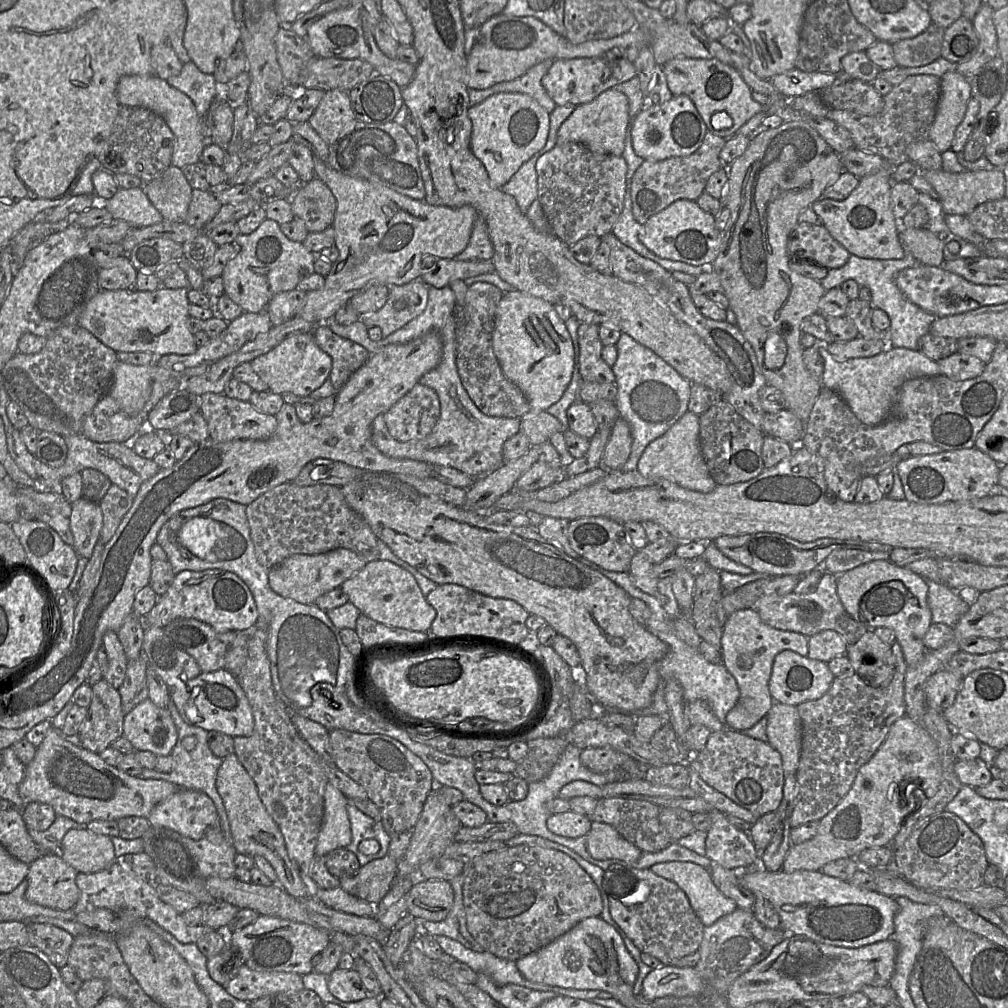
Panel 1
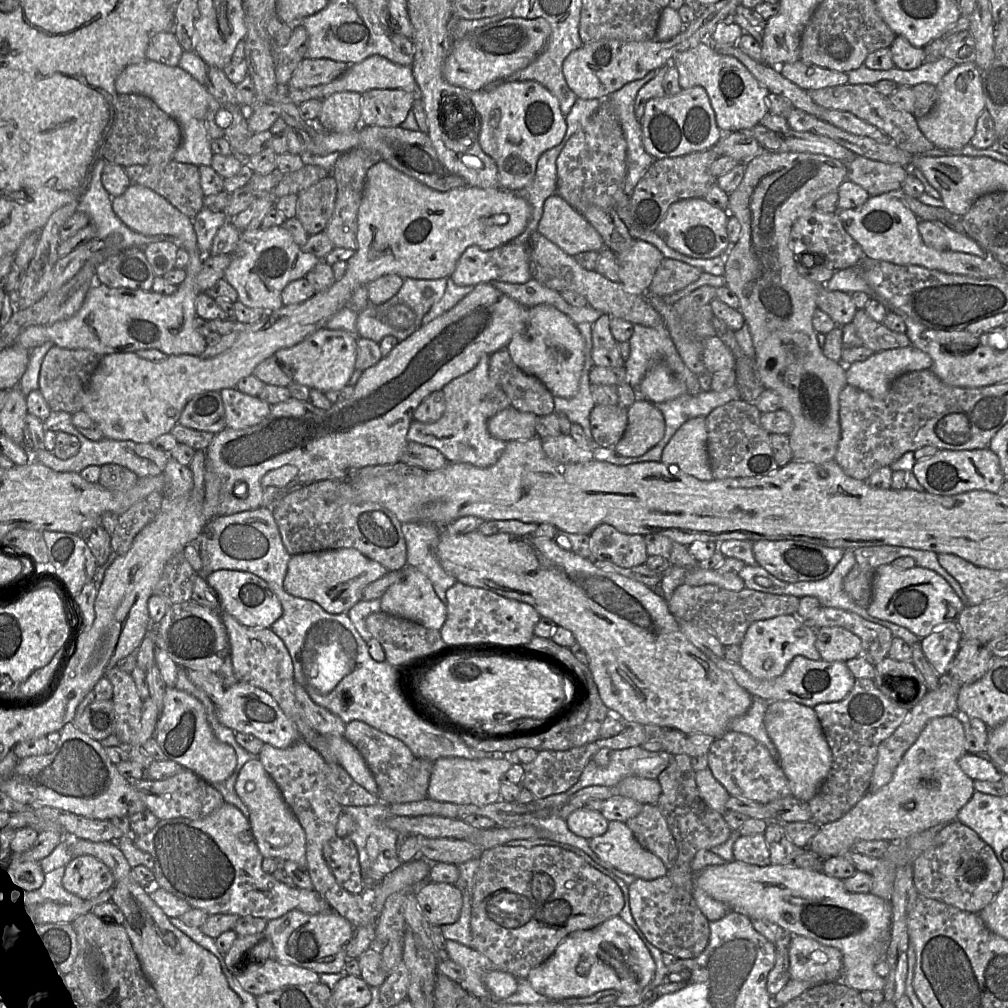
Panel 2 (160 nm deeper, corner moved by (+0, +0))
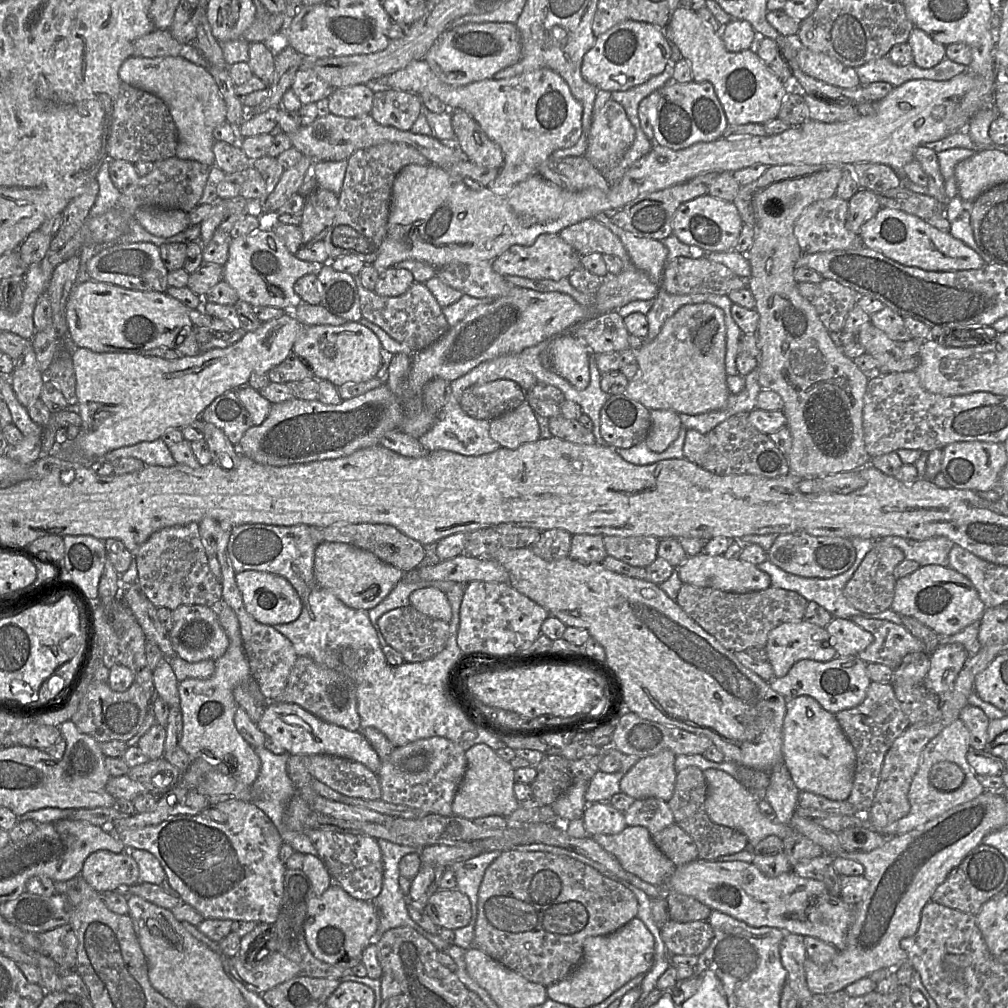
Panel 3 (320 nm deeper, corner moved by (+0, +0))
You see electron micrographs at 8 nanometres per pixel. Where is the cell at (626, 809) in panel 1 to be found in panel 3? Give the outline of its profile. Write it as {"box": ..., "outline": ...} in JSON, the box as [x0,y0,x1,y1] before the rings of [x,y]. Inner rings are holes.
{"box":[652,823,698,867],"outline":[[[676,823],[653,834],[652,839],[676,867],[698,859],[698,849],[693,839]]]}

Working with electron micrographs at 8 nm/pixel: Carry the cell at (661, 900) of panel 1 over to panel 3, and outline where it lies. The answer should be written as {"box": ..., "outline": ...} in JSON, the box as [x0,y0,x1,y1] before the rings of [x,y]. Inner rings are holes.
{"box":[659,919,714,956],"outline":[[[669,919],[659,929],[670,955],[699,956],[714,936],[708,921],[681,923]]]}

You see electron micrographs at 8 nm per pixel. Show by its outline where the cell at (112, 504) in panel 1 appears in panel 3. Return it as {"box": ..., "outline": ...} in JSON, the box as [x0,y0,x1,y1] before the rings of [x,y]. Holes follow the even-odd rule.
{"box":[132,523,222,611],"outline":[[[197,523],[164,528],[132,554],[138,571],[138,587],[155,607],[171,611],[181,605],[212,607],[222,600],[222,586],[209,566]]]}

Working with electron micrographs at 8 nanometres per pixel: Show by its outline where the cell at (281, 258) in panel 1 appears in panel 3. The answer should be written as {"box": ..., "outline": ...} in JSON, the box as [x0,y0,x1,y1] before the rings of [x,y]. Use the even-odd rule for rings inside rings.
{"box":[224,226,322,312],"outline":[[[260,226],[257,231],[231,241],[229,257],[224,266],[224,280],[237,291],[240,301],[244,301],[253,307],[272,306],[285,312],[293,312],[302,302],[294,291],[295,282],[302,276],[318,274],[322,265],[318,262],[298,259],[295,254],[288,250],[280,236],[270,230],[268,226]]]}

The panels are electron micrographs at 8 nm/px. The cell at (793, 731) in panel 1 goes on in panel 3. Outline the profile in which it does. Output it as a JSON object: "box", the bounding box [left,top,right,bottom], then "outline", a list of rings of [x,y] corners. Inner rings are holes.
{"box":[782,696,856,801],"outline":[[[799,696],[788,699],[786,703],[782,736],[783,763],[795,786],[800,791],[811,792],[834,801],[847,800],[853,787],[856,754],[833,713],[826,711],[810,696]]]}

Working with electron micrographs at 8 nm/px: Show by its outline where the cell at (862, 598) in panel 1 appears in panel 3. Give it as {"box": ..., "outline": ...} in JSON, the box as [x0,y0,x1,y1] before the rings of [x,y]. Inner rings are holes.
{"box":[891,566,986,636],"outline":[[[920,566],[915,572],[898,578],[891,610],[909,616],[932,629],[938,636],[950,636],[979,622],[986,610],[971,581],[951,567]]]}

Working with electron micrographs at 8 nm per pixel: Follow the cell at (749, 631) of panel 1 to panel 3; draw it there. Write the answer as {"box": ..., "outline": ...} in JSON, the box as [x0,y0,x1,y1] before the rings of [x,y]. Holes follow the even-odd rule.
{"box":[764,619,841,677],"outline":[[[804,619],[798,622],[783,623],[771,630],[764,649],[767,653],[767,661],[771,664],[775,677],[785,676],[799,660],[827,662],[841,657],[831,646],[830,635],[826,629]]]}

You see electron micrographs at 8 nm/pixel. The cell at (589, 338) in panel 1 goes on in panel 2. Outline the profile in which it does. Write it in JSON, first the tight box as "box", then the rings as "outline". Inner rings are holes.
{"box":[591,314,625,367],"outline":[[[603,314],[591,324],[593,365],[623,367],[625,360],[620,354],[618,342],[611,334],[610,320],[610,316]]]}

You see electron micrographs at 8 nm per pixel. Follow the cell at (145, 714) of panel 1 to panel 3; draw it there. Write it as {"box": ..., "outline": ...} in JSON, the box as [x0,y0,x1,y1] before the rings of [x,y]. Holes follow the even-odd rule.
{"box":[178,600,268,786],"outline":[[[223,600],[211,608],[218,616],[229,645],[224,655],[215,661],[214,673],[209,678],[187,678],[178,684],[179,707],[182,715],[182,735],[178,747],[190,756],[191,762],[193,758],[202,757],[205,760],[219,760],[231,764],[234,767],[234,777],[250,786],[259,775],[261,761],[254,748],[235,727],[234,717],[238,705],[233,697],[233,690],[240,684],[246,686],[257,701],[268,701],[251,676],[237,615]]]}

